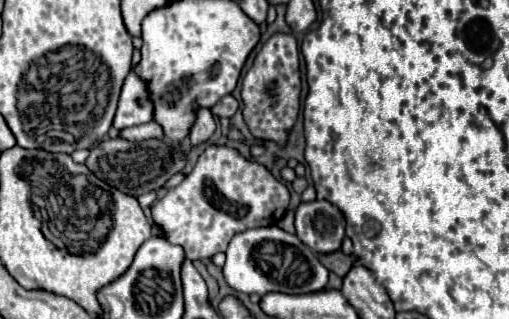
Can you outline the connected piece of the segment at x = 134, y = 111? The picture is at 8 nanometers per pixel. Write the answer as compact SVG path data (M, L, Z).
M133 72L125 78L121 96L119 96L119 106L117 114L113 120L113 126L117 130L127 128L127 126L137 126L153 120L153 104L149 102L147 96L147 86L141 78L137 78Z

